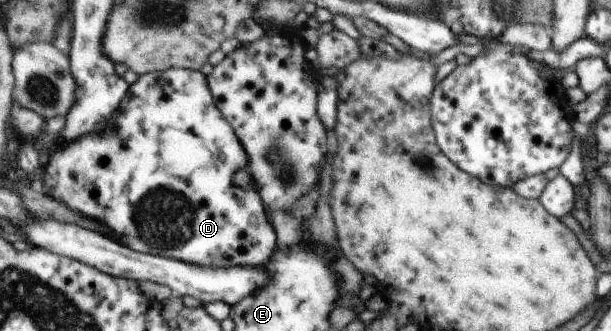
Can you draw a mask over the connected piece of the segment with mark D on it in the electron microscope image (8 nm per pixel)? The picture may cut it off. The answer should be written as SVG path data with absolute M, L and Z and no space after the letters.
M169 69L140 75L138 82L132 85L126 94L112 126L108 124L104 132L94 132L94 134L82 136L82 140L78 138L76 142L64 144L50 156L50 162L45 162L46 174L41 180L41 186L49 196L66 204L68 208L78 210L80 214L108 226L110 232L120 240L123 246L132 248L136 252L180 260L188 264L198 264L198 266L258 266L266 262L266 258L274 248L274 230L265 217L264 204L254 183L251 181L248 188L238 188L232 184L232 174L236 170L246 170L246 166L249 166L249 158L232 130L224 116L218 112L217 102L210 90L209 78L202 72L193 69Z

